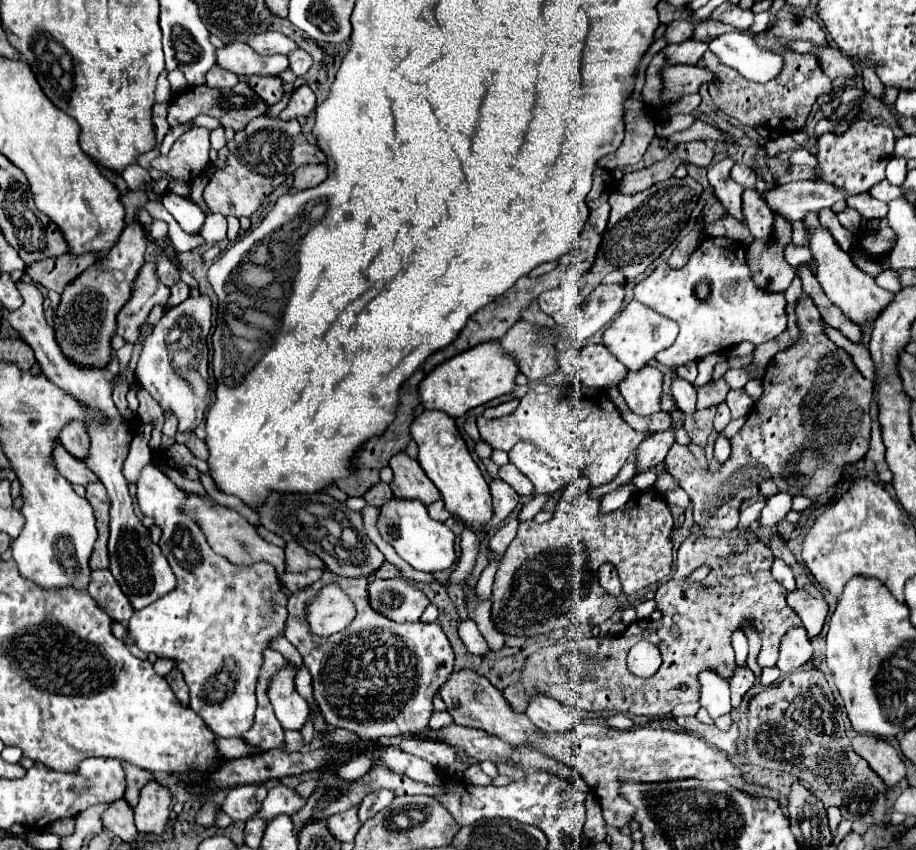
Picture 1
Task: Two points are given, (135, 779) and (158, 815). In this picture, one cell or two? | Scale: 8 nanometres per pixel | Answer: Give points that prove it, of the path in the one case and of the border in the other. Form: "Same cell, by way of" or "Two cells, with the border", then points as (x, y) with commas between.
Two cells, with the border (133, 809), (137, 806), (137, 803), (139, 802), (140, 790), (145, 786), (145, 783), (148, 783), (150, 780), (153, 779)

